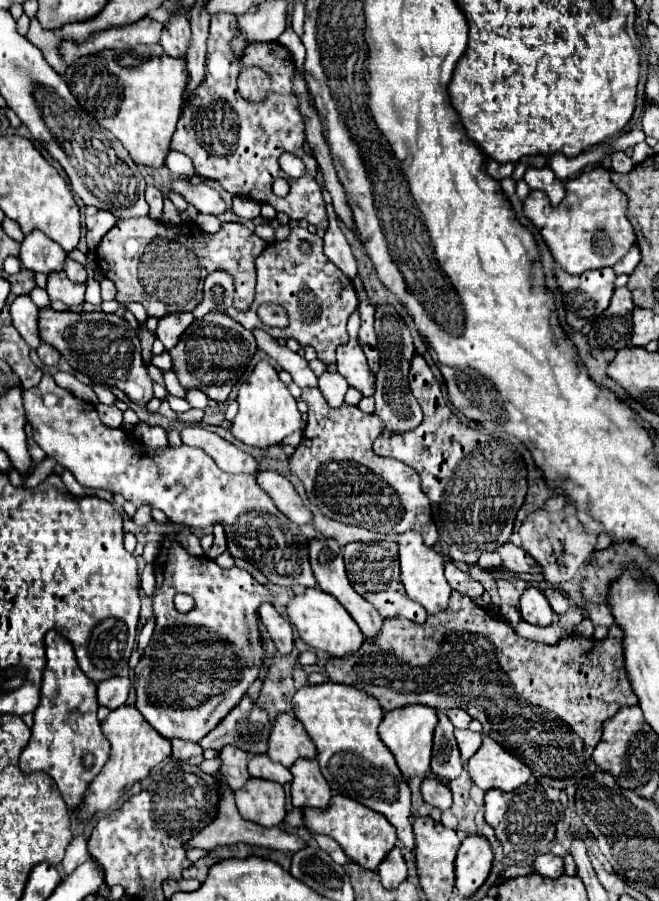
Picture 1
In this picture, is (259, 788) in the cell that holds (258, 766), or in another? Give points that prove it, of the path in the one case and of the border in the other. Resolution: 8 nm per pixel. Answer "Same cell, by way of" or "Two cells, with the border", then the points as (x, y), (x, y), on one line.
Two cells, with the border (251, 778), (266, 779), (269, 781), (274, 781), (275, 783), (281, 784), (283, 786)

